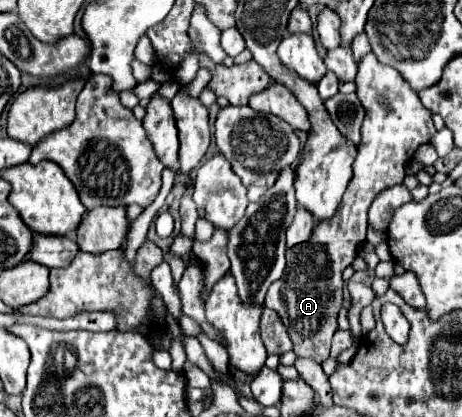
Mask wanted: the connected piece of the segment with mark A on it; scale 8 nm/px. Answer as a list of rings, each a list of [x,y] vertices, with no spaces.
[[[370,52],[362,58],[358,64],[358,76],[356,76],[356,94],[366,110],[366,118],[362,122],[362,142],[358,146],[358,156],[354,162],[354,178],[350,180],[344,198],[334,214],[334,218],[326,222],[316,222],[314,232],[308,242],[302,242],[298,246],[292,246],[286,250],[286,270],[280,280],[276,280],[268,294],[266,294],[266,308],[272,308],[278,312],[282,324],[288,328],[290,340],[294,344],[294,354],[298,358],[310,358],[318,364],[322,364],[330,354],[330,340],[334,332],[338,330],[336,318],[342,308],[342,272],[346,266],[354,262],[358,256],[360,242],[366,240],[366,214],[374,198],[380,194],[380,190],[388,190],[390,186],[402,184],[406,176],[406,164],[412,160],[416,148],[424,142],[430,142],[430,138],[436,134],[436,128],[432,124],[432,112],[426,110],[414,90],[404,82],[404,78],[390,66],[384,66],[376,60],[376,56]]]

